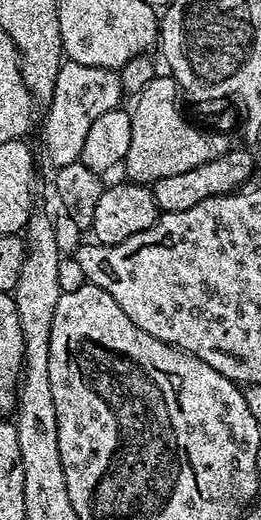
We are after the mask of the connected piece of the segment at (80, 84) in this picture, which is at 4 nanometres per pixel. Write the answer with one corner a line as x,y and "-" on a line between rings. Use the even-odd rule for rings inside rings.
63,60
56,75
56,91
52,91
52,99
44,109
46,122
42,125
42,141
46,144
46,153
54,167
71,165
79,160
84,151
84,139
87,138
92,123
96,123
96,119
100,119
104,111
119,108
123,104
122,100
122,84
115,70

